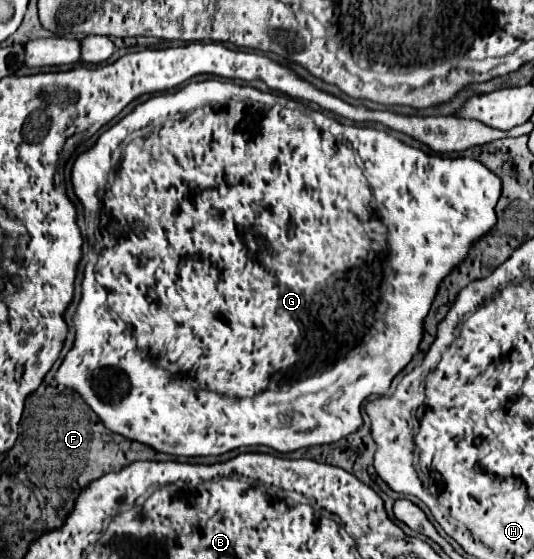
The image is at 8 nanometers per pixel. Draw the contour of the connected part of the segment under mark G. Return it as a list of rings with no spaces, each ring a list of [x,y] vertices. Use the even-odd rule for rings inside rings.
[[[227,80],[189,82],[187,86],[183,86],[183,88],[179,88],[175,92],[157,94],[157,96],[151,96],[149,100],[137,104],[125,118],[121,118],[117,124],[113,124],[109,130],[105,130],[89,150],[81,152],[77,156],[77,160],[73,164],[73,170],[71,170],[71,182],[73,182],[73,192],[75,192],[75,184],[93,184],[93,190],[91,190],[93,192],[93,200],[91,200],[91,204],[93,202],[97,204],[95,208],[99,212],[99,220],[97,218],[87,218],[87,208],[89,208],[89,200],[87,200],[87,206],[83,204],[83,216],[85,216],[87,240],[89,240],[89,246],[91,246],[93,251],[88,253],[89,261],[85,267],[82,281],[82,297],[75,314],[73,314],[73,324],[75,324],[75,330],[77,330],[75,332],[75,342],[73,342],[71,350],[67,352],[67,356],[63,358],[61,366],[57,368],[55,380],[59,384],[63,384],[65,388],[71,388],[73,392],[79,392],[79,396],[83,396],[83,400],[91,406],[91,410],[103,420],[105,428],[109,428],[111,432],[117,432],[117,434],[121,434],[121,436],[125,436],[129,440],[143,442],[143,444],[155,448],[157,452],[165,452],[165,454],[173,454],[173,456],[219,456],[223,452],[229,452],[229,450],[235,450],[235,448],[241,448],[241,446],[269,446],[269,448],[273,448],[277,452],[293,452],[293,450],[307,448],[307,446],[331,444],[331,442],[337,442],[337,440],[341,440],[343,436],[347,436],[351,432],[357,432],[361,428],[361,424],[363,424],[361,404],[365,400],[369,400],[369,398],[385,396],[385,392],[391,386],[391,380],[409,364],[409,360],[417,352],[419,340],[423,338],[423,320],[427,318],[427,312],[429,312],[429,308],[431,308],[431,304],[435,300],[435,292],[437,292],[441,280],[447,276],[447,272],[455,270],[455,264],[461,264],[467,258],[467,252],[471,252],[471,244],[475,244],[475,240],[479,240],[479,236],[485,236],[495,226],[495,220],[497,220],[495,204],[497,204],[499,194],[501,194],[501,180],[491,170],[487,170],[481,162],[477,162],[473,158],[467,158],[467,156],[447,158],[447,156],[439,156],[439,154],[427,154],[427,152],[423,152],[419,148],[403,144],[401,140],[397,140],[395,136],[391,136],[391,134],[387,134],[383,130],[377,130],[377,128],[371,128],[371,126],[341,124],[339,120],[329,118],[323,112],[311,110],[309,106],[301,104],[295,98],[283,96],[283,100],[281,100],[279,94],[261,92],[261,90],[253,88],[253,86],[239,86],[239,84],[233,84],[233,82],[227,82]],[[357,160],[363,164],[363,170],[357,166]],[[147,290],[149,290],[147,298],[151,298],[151,314],[149,316],[147,316],[147,302],[143,300]]]

